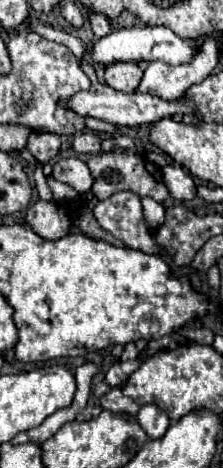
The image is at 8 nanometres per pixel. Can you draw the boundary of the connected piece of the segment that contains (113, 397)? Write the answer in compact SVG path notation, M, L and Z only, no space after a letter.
M111 388L105 396L101 396L101 406L111 412L125 412L125 414L137 414L139 410L139 404L133 398L125 396L121 388Z

